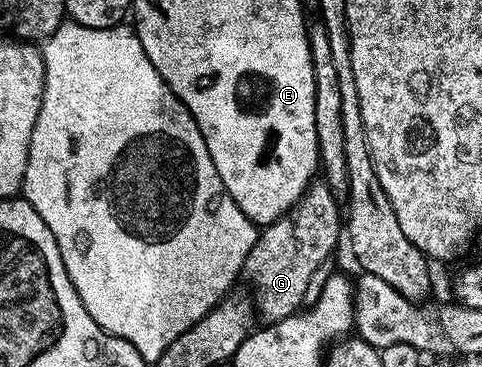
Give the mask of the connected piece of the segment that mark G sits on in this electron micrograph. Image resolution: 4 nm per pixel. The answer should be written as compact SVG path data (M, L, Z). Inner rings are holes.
M316 178L311 181L303 199L287 215L266 225L256 235L253 250L249 250L245 258L242 275L245 280L247 276L248 282L251 283L250 291L253 293L253 307L256 313L262 319L264 316L267 324L275 324L278 320L289 318L300 311L308 299L307 291L311 288L311 279L314 278L315 271L330 258L331 251L338 244L341 244L341 200L327 185L325 179Z

